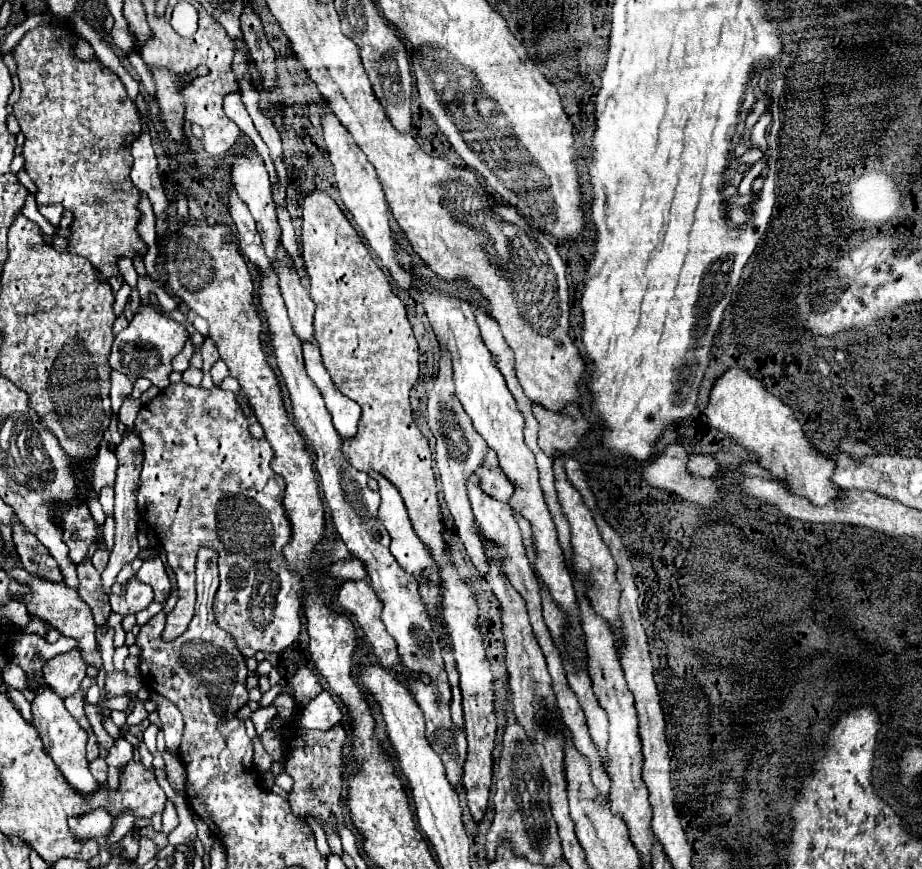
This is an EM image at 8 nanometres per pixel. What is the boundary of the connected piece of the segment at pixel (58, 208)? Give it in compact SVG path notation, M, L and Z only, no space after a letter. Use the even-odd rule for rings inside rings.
M54 204L50 206L40 205L38 209L52 225L59 224L64 212L64 207L61 204Z

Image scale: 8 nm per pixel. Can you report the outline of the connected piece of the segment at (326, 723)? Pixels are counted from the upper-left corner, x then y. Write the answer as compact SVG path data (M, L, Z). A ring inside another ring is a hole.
M329 692L317 694L299 710L299 726L303 730L329 730L339 724L343 712Z

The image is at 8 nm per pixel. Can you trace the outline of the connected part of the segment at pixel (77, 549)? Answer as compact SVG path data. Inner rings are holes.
M63 504L59 508L51 508L51 520L63 530L63 542L69 546L71 562L83 562L87 548L99 532L89 508L83 508L83 504Z

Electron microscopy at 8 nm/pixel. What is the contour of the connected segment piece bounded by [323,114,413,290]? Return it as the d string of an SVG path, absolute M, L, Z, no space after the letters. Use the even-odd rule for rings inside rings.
M333 114L325 116L323 136L325 136L325 144L329 148L329 160L331 160L333 168L335 168L335 178L337 178L337 184L339 184L343 204L347 206L351 216L355 218L355 224L359 226L363 238L373 248L373 252L377 254L381 264L391 272L391 280L397 284L397 288L411 290L413 288L413 278L411 278L411 274L407 270L403 270L403 266L397 260L395 242L393 242L393 230L389 226L389 206L387 206L387 200L385 200L383 192L381 192L381 184L377 180L375 168L365 160L363 152L357 148L357 144L353 142L351 134L347 132L347 128L343 128L343 124L339 124L337 116L333 116Z

